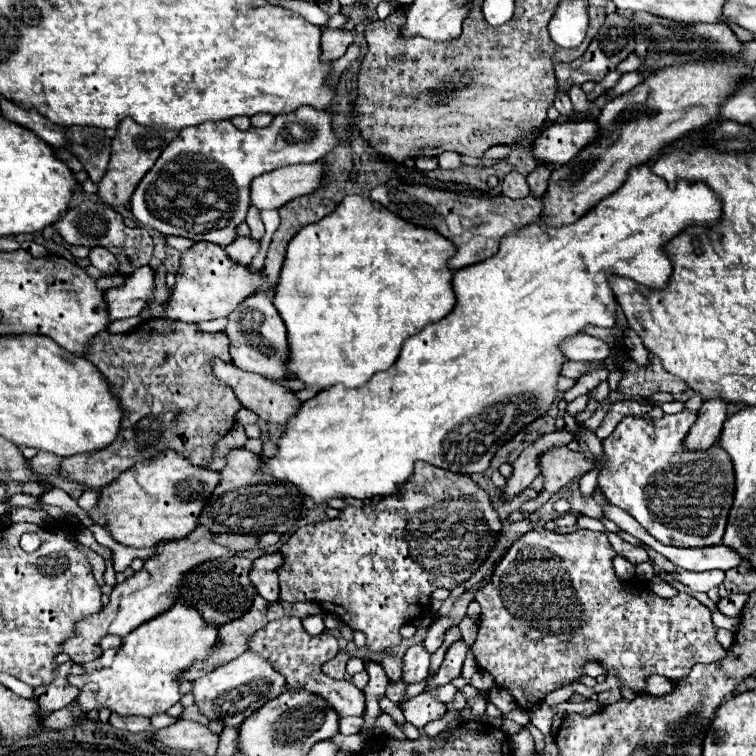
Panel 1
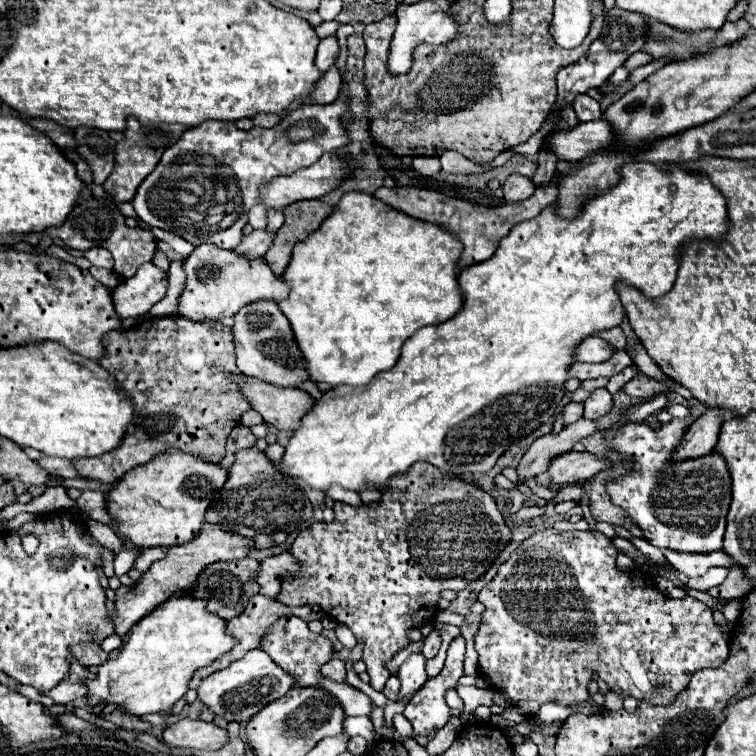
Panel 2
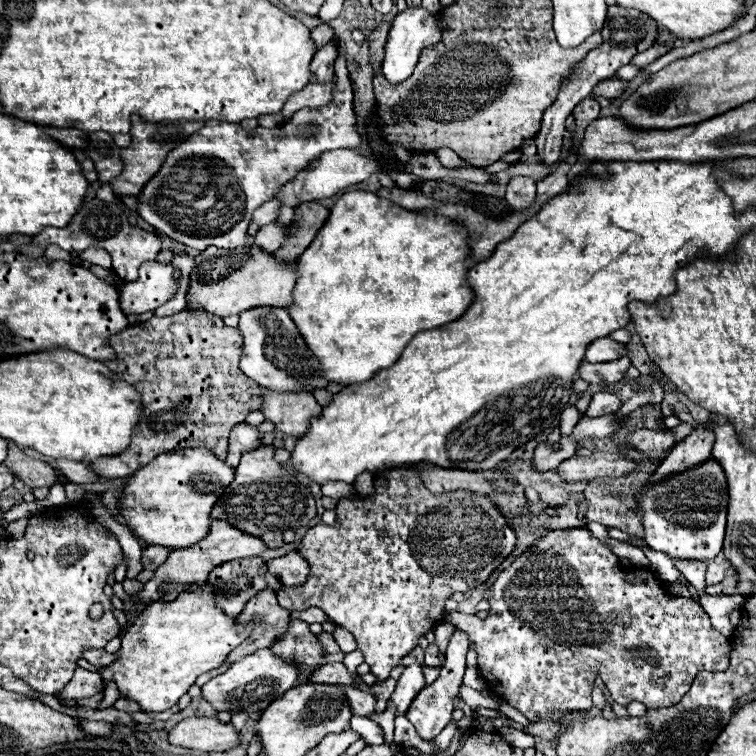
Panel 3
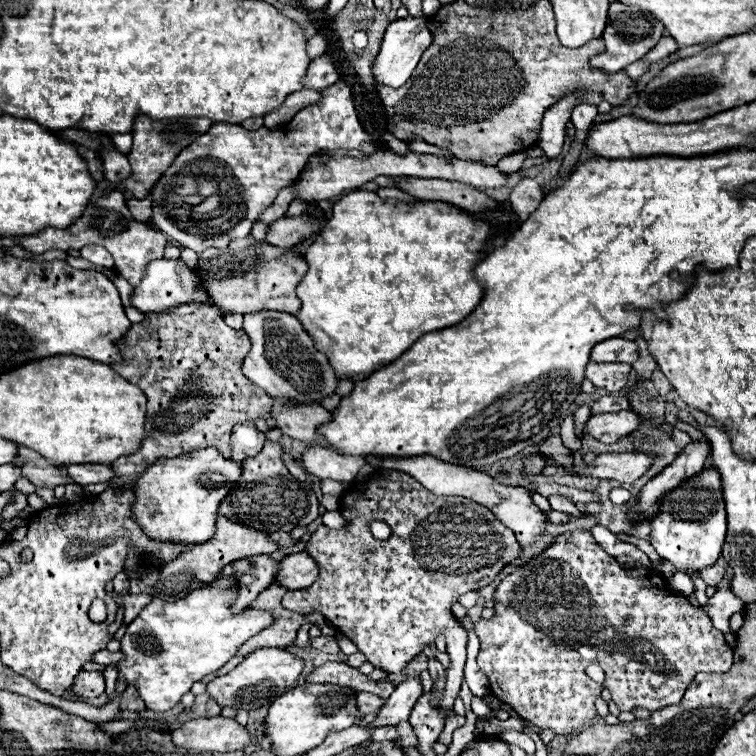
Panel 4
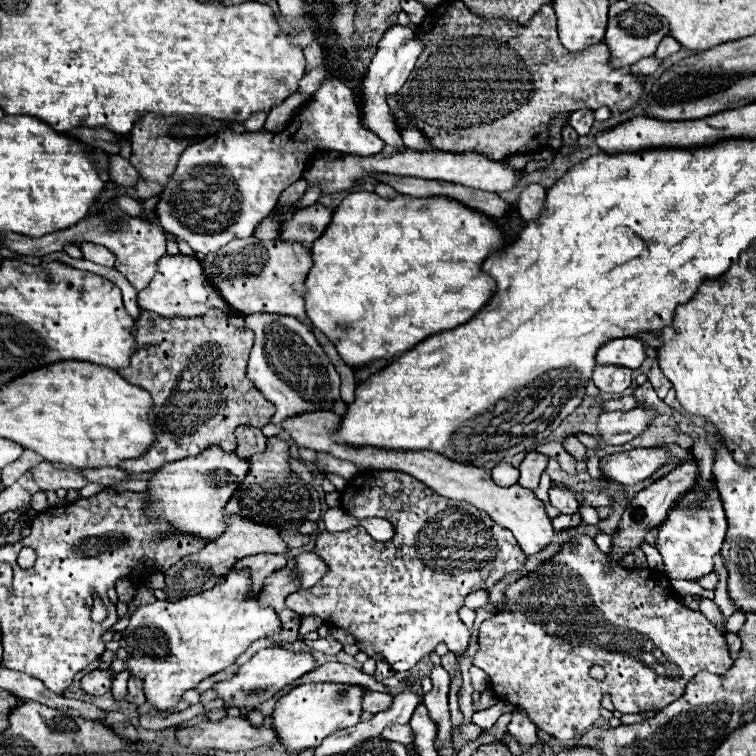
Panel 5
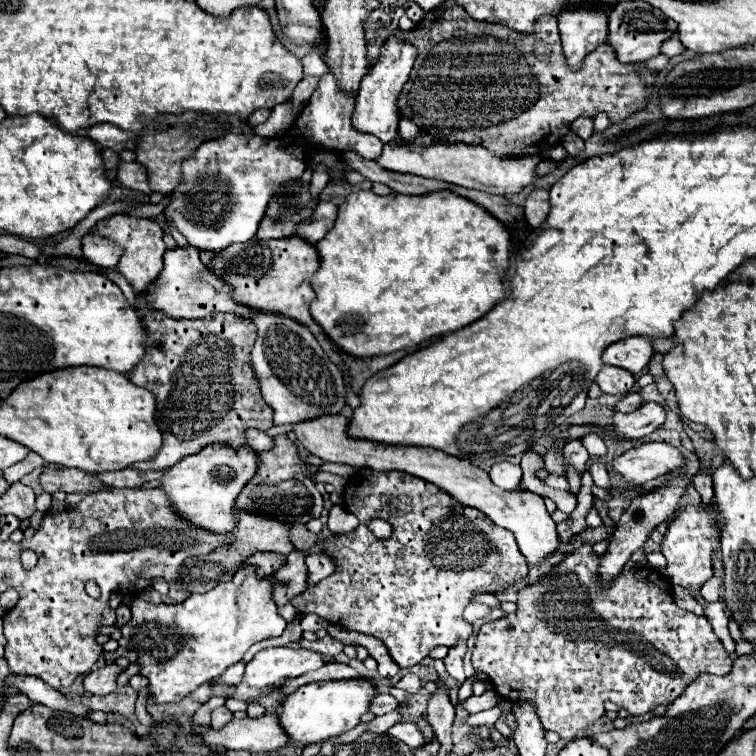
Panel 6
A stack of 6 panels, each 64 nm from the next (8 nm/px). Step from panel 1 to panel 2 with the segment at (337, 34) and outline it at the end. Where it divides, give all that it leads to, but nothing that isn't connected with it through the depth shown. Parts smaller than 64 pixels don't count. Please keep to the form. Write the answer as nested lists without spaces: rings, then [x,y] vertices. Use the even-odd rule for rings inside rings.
[[[328,36],[324,40],[320,40],[320,46],[318,46],[318,52],[316,52],[316,68],[324,74],[330,70],[330,66],[336,62],[338,58],[338,42],[336,42],[336,36]]]

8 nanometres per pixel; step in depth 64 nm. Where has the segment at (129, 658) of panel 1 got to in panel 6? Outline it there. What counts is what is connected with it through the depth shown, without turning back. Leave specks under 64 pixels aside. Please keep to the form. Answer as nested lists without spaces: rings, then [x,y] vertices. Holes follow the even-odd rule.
[[[246,566],[230,582],[218,584],[206,594],[192,594],[182,604],[148,604],[134,600],[130,604],[132,620],[122,628],[120,646],[138,654],[140,674],[150,680],[152,698],[158,704],[178,702],[192,694],[204,682],[218,678],[224,670],[244,658],[250,646],[282,636],[286,620],[278,614],[272,598],[276,580],[258,578],[256,568]]]

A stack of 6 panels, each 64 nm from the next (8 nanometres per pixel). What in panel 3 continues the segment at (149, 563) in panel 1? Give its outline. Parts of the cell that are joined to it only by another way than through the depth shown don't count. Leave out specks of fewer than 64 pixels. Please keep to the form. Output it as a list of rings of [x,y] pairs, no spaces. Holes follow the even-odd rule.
[[[214,520],[208,536],[202,542],[198,542],[190,548],[172,550],[168,554],[168,560],[162,566],[158,566],[158,570],[154,570],[154,578],[144,584],[144,590],[140,594],[136,594],[136,598],[142,600],[142,606],[148,606],[148,602],[152,604],[156,600],[174,600],[176,596],[190,590],[192,586],[202,586],[208,580],[208,574],[212,572],[212,568],[216,568],[228,560],[238,560],[240,556],[258,556],[264,550],[268,550],[268,546],[262,538],[248,536],[228,522]],[[89,649],[88,652],[84,652],[84,660],[88,660],[94,666],[107,666],[115,659],[115,654],[108,653],[104,649]]]

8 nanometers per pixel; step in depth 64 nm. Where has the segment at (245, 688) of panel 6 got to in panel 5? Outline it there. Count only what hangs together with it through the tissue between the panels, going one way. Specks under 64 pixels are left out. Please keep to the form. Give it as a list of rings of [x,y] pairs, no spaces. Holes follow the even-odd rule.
[[[282,646],[264,648],[264,650],[256,652],[246,664],[242,664],[238,674],[232,680],[224,680],[224,682],[214,684],[214,690],[218,692],[218,696],[226,704],[244,706],[244,708],[258,708],[264,700],[270,700],[276,692],[280,692],[282,688],[292,684],[302,674],[312,672],[314,668],[318,668],[316,658],[308,652],[292,652],[292,650],[286,650]]]

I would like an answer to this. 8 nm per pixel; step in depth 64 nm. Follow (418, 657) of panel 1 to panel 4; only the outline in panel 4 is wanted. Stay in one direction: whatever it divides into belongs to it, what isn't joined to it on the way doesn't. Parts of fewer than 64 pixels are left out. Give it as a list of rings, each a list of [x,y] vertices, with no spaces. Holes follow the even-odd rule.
[[[406,678],[406,682],[402,682],[392,692],[392,696],[384,704],[384,708],[376,714],[376,720],[368,726],[382,728],[382,726],[398,726],[400,722],[406,722],[410,718],[412,706],[418,702],[422,692],[424,690],[422,690],[422,684],[418,678]]]

